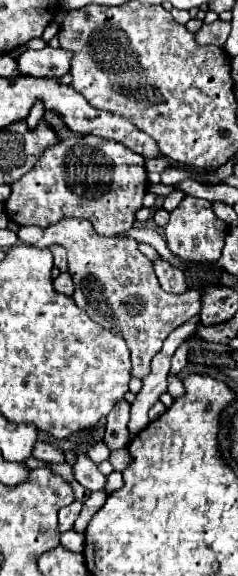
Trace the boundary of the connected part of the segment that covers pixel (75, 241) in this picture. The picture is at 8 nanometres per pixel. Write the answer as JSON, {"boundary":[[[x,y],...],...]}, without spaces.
{"boundary":[[[62,218],[48,228],[22,226],[18,238],[24,244],[44,248],[46,242],[58,242],[68,252],[68,272],[74,280],[74,302],[100,326],[124,336],[130,358],[132,376],[146,378],[150,360],[162,348],[170,330],[182,326],[200,312],[200,292],[196,288],[184,294],[170,294],[158,286],[152,262],[138,250],[138,242],[126,236],[106,238],[94,232],[92,224],[82,218]]]}

